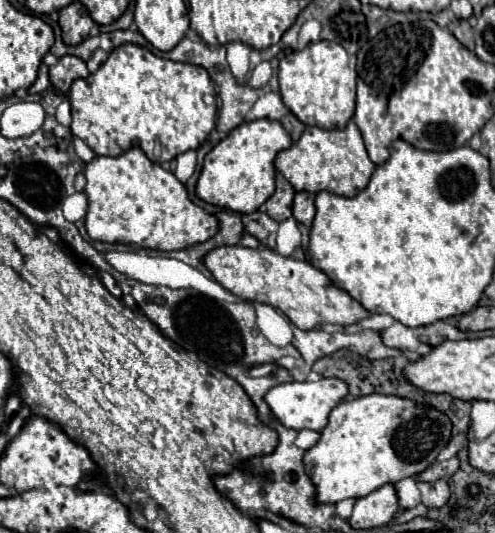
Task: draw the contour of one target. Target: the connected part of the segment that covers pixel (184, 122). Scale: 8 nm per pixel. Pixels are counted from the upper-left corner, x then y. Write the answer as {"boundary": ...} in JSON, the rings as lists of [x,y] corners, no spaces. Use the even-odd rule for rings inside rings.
{"boundary":[[[123,44],[115,48],[95,74],[73,82],[69,90],[69,102],[73,116],[71,132],[79,136],[95,154],[117,156],[133,146],[139,146],[153,162],[175,160],[187,150],[197,150],[209,138],[217,118],[215,88],[205,68],[153,56],[153,52],[135,44]]]}

